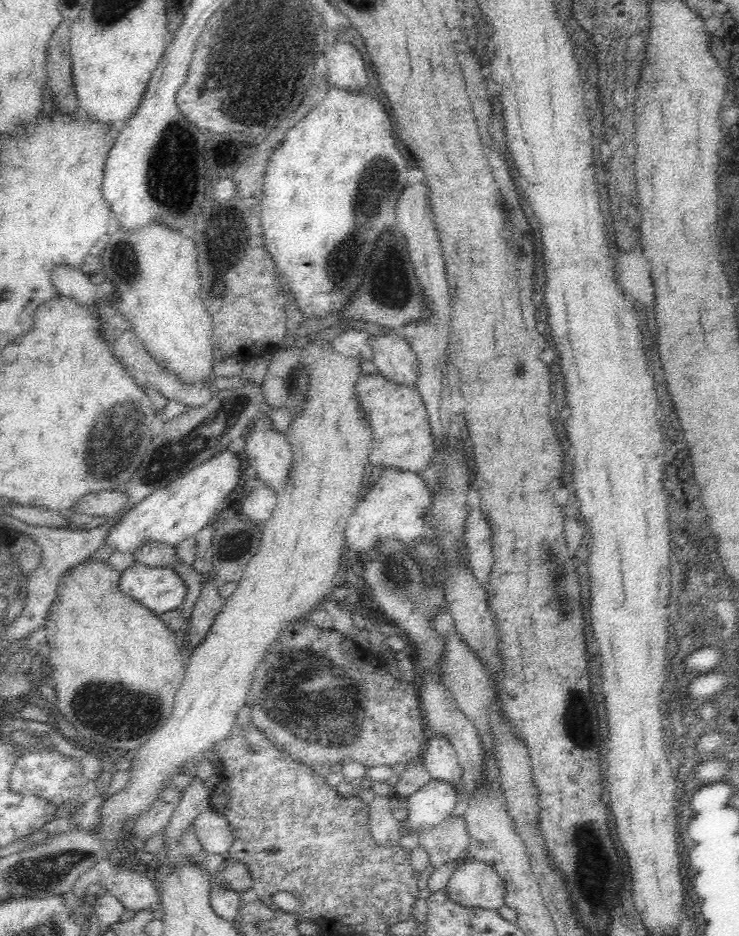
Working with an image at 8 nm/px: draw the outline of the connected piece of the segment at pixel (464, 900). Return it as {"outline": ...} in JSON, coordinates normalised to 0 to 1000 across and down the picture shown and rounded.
{"outline":[[[629,918],[609,936],[604,958],[622,969],[674,972],[682,967],[679,939],[662,923]]]}

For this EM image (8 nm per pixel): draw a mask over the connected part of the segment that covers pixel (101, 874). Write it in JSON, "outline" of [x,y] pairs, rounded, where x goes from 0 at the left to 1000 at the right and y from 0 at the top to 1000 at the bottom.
{"outline":[[[141,918],[118,929],[96,949],[108,957],[122,944],[135,944],[138,953],[146,953],[157,958],[173,972],[207,970],[211,983],[221,983],[222,971],[214,965],[214,954],[206,946],[203,934],[181,934],[179,929],[165,929],[165,925],[154,923],[149,918]]]}

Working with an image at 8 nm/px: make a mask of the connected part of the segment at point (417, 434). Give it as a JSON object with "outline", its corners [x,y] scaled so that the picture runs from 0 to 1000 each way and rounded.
{"outline":[[[509,397],[503,401],[490,401],[479,412],[479,420],[490,443],[503,456],[498,495],[505,499],[517,498],[517,502],[539,500],[566,505],[576,501],[586,490],[587,475],[576,435],[564,413],[549,413],[539,409],[533,411],[533,408]]]}

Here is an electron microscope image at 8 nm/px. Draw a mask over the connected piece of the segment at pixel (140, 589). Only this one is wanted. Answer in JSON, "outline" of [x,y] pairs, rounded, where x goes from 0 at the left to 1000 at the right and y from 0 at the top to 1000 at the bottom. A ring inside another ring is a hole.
{"outline":[[[181,600],[164,611],[160,631],[173,636],[181,642],[187,642],[192,649],[212,657],[245,649],[246,642],[252,639],[252,626],[235,608],[206,607],[187,600]]]}

